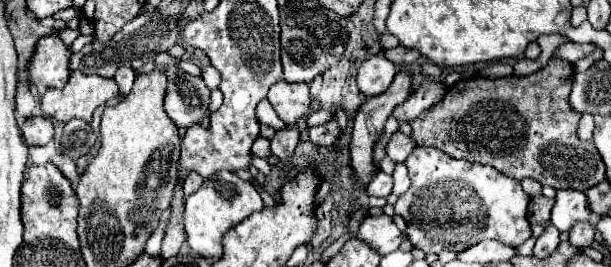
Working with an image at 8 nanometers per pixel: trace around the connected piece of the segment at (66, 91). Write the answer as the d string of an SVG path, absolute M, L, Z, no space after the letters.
M72 72L64 88L48 88L40 106L44 116L70 122L74 118L92 120L92 114L98 106L104 106L108 100L118 96L118 84L110 78L100 78L96 74L88 76L82 72Z

